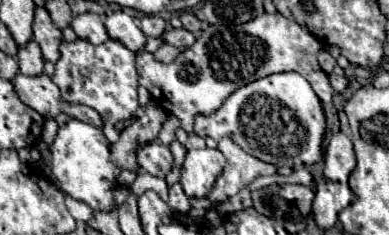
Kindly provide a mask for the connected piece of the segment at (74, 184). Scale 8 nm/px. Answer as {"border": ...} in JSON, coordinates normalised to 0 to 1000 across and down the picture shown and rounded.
{"border":[[[180,506],[165,540],[149,549],[149,574],[129,617],[129,651],[134,651],[134,745],[170,830],[216,855],[252,898],[288,889],[293,872],[288,796],[308,728],[283,694],[283,609],[257,540],[211,523],[201,506]]]}

